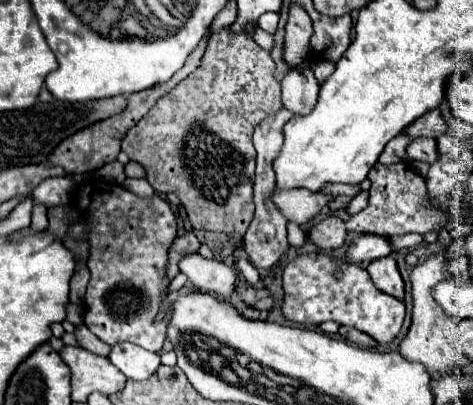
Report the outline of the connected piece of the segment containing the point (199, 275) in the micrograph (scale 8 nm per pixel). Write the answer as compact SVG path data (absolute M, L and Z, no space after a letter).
M186 252L178 266L180 272L188 276L188 282L196 284L200 290L214 292L220 298L230 298L234 292L236 272L218 258L206 260L198 252Z

